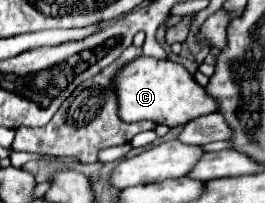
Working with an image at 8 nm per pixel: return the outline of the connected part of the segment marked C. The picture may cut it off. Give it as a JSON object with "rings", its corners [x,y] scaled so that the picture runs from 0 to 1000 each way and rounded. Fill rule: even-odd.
{"rings":[[[525,281],[442,369],[442,458],[449,458],[449,576],[464,596],[540,596],[570,586],[585,606],[615,606],[630,626],[691,626],[713,596],[811,557],[826,537],[826,498],[758,429],[736,379],[653,300],[600,300],[577,281]]]}

